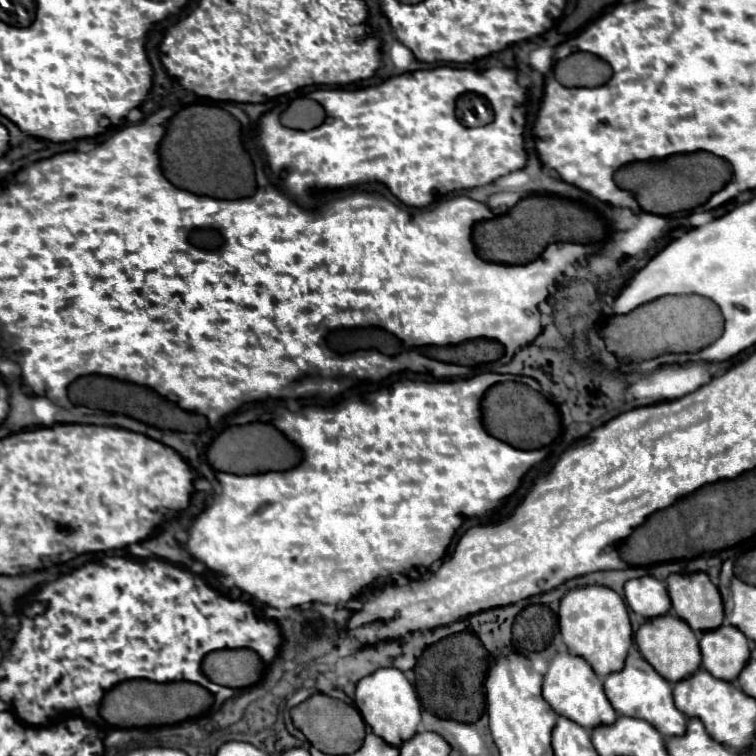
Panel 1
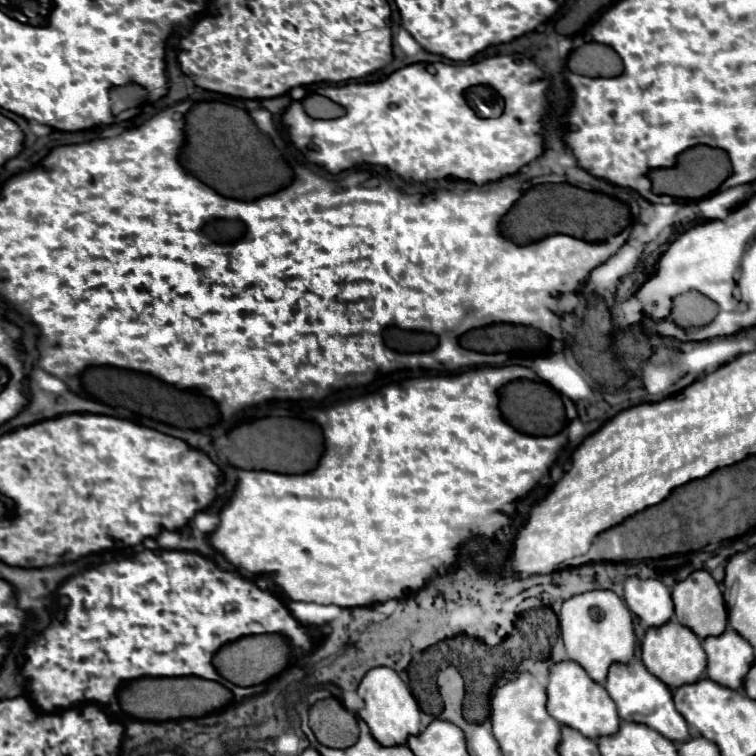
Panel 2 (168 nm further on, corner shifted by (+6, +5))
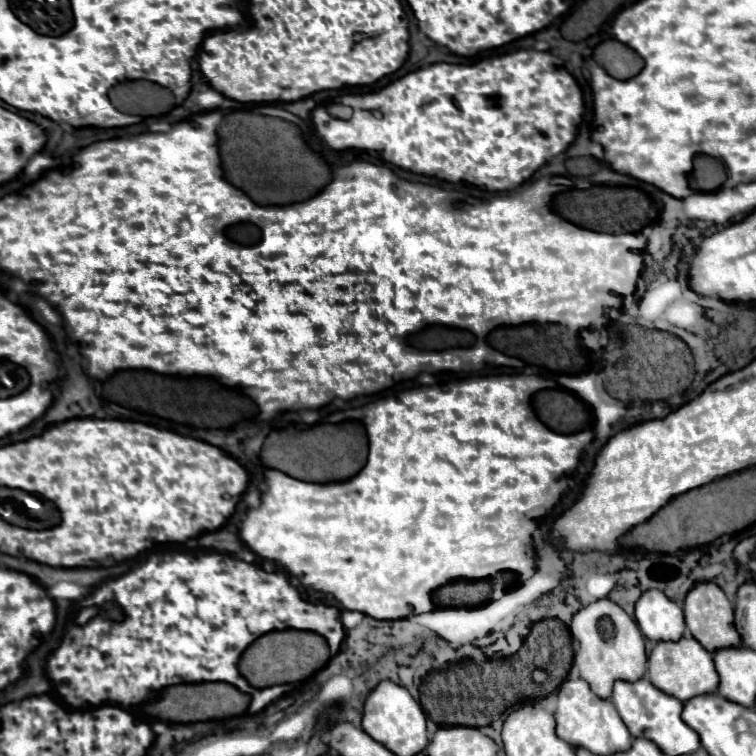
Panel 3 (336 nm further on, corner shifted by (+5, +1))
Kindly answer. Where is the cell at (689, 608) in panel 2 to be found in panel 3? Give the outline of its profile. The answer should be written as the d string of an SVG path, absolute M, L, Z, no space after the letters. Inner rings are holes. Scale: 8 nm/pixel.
M698 583L686 597L684 605L684 617L686 617L686 627L690 629L692 637L710 653L718 649L728 649L728 647L740 647L742 637L738 637L738 631L734 627L734 609L724 591L714 585L714 583Z

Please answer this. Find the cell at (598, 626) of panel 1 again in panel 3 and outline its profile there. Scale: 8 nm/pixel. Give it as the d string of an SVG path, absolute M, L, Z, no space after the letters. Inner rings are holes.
M600 599L580 609L570 623L570 631L572 637L578 641L574 665L580 669L580 677L588 681L590 689L600 699L610 699L614 681L622 679L634 683L644 677L646 671L644 637L636 621L628 617L628 613L610 599Z

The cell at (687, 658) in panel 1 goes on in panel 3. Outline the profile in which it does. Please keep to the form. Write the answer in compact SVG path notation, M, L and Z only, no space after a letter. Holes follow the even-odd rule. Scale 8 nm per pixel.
M694 637L656 643L648 659L648 679L654 687L680 701L698 697L698 693L716 693L718 689L718 673L714 669L712 655L698 641L694 641Z

